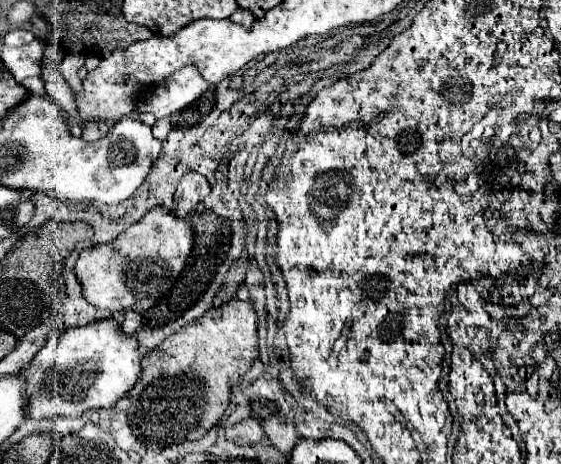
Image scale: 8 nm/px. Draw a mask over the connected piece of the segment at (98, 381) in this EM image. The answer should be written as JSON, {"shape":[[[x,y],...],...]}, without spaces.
{"shape":[[[99,319],[83,327],[67,329],[55,344],[51,331],[45,347],[23,367],[29,381],[27,417],[75,417],[99,407],[109,407],[133,389],[141,373],[141,361],[143,355],[139,353],[137,339],[123,333],[115,319]]]}

